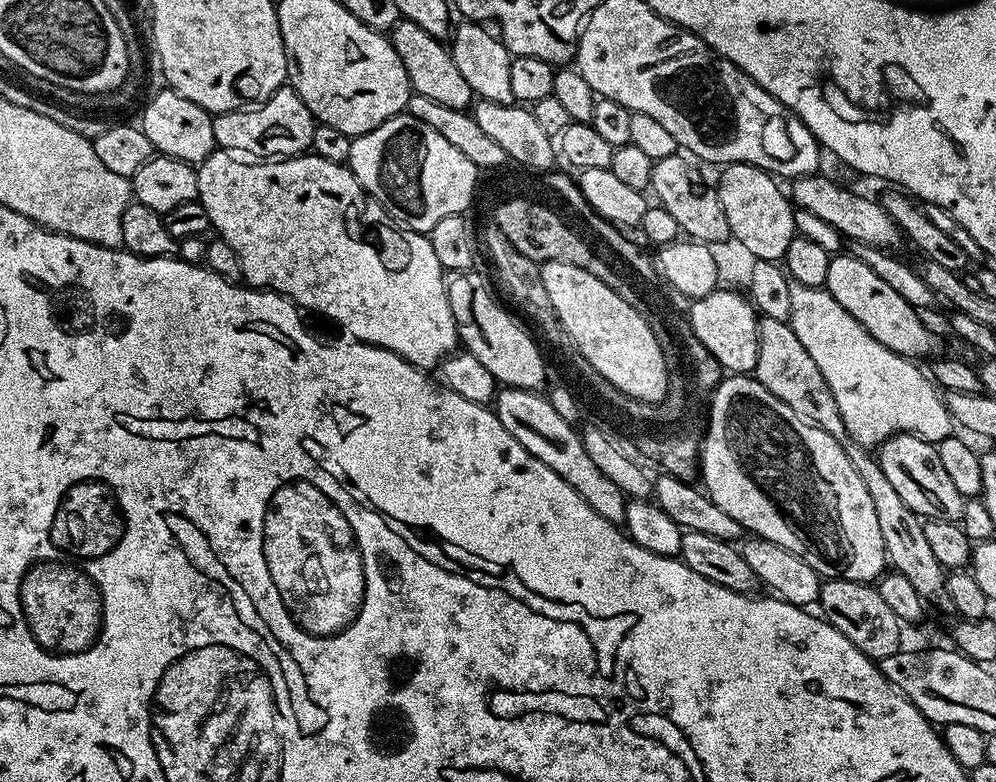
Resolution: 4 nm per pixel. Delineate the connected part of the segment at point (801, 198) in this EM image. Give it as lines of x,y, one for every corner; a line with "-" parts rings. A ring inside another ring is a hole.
820,175
797,176
791,181
790,199
799,211
822,218
822,222
834,226
834,230
850,242
869,244
883,250
896,250
894,248
902,244
900,227
890,218
890,214
886,214
879,202
875,199
867,200
866,197
835,184
830,177

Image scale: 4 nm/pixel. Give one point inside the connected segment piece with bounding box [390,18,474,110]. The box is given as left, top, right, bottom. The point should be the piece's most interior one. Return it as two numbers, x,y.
430,68

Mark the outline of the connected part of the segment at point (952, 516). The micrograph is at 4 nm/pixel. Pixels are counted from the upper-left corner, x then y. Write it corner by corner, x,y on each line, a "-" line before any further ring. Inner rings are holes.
897,434
889,436
878,448
878,463
882,474
894,485
898,498
910,506
910,510
925,521
950,520
959,522
964,517
965,497
958,494
954,482
942,467
936,453
936,444
921,436

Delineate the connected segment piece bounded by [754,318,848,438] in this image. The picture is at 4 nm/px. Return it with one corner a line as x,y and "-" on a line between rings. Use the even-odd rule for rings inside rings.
760,320
760,349
754,378
766,386
766,390
770,390
778,402
786,402
786,406
790,406
790,410
794,410
794,414
798,414
807,424
813,424
818,430
826,430
826,434
837,438
848,436
842,414
838,410
838,402
834,402
834,394
826,378
822,378
822,370
818,370
814,358
806,354
806,346
798,342
798,334
794,334
788,320

